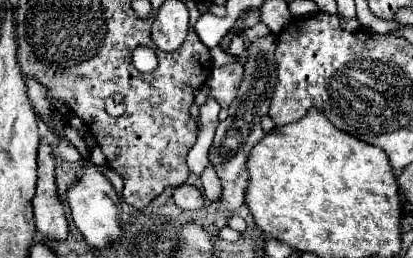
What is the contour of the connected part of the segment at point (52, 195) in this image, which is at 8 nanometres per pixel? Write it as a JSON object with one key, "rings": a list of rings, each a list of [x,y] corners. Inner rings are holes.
{"rings":[[[40,138],[38,148],[38,186],[34,204],[34,218],[36,230],[52,240],[66,240],[68,236],[68,222],[64,216],[64,206],[56,192],[56,162],[52,146],[46,138]]]}

